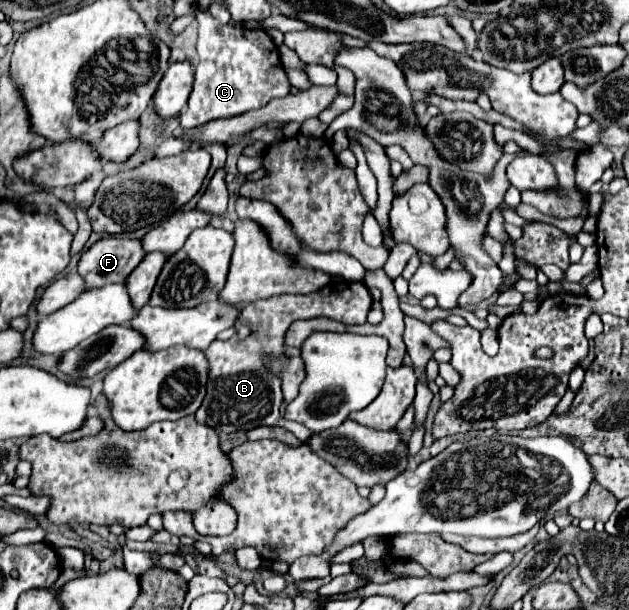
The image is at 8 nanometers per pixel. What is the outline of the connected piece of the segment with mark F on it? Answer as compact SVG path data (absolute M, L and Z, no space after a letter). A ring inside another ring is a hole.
M101 238L81 252L77 272L89 290L107 284L123 284L123 278L131 274L143 256L141 240Z

